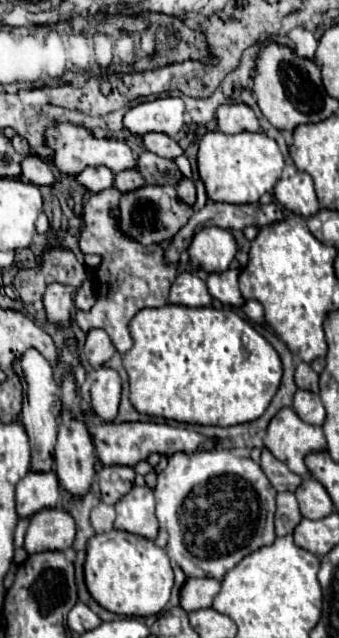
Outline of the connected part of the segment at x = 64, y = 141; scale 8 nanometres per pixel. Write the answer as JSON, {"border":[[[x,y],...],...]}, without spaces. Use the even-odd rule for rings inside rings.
{"border":[[[57,123],[53,127],[47,127],[45,145],[53,149],[53,155],[49,161],[59,169],[59,173],[65,173],[65,175],[77,175],[89,165],[105,165],[113,173],[123,169],[133,169],[137,165],[137,157],[127,147],[127,143],[113,141],[113,139],[99,139],[93,133],[89,133],[89,129],[75,123]]]}

